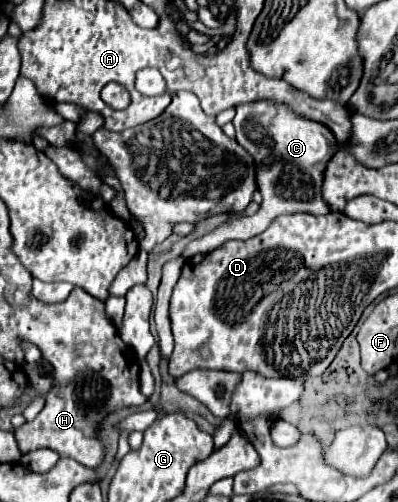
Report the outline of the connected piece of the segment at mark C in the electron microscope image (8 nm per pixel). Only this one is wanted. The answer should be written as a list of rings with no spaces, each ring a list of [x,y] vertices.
[[[256,101],[248,103],[246,107],[236,107],[234,127],[236,141],[242,143],[244,149],[248,149],[248,153],[252,153],[256,161],[258,187],[264,195],[264,203],[256,215],[236,217],[208,233],[208,251],[230,239],[244,241],[248,237],[256,237],[264,233],[270,227],[270,223],[280,215],[328,213],[328,205],[320,197],[320,185],[324,177],[324,167],[334,157],[338,141],[326,125],[312,119],[304,119],[296,115],[292,109],[286,109],[286,105],[276,105],[272,101]]]

